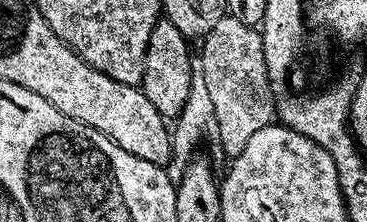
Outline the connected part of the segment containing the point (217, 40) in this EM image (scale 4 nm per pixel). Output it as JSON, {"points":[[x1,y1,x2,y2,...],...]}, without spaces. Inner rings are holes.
{"points":[[225,17,207,28,208,36,204,39,204,48,198,51,198,71,204,74,204,91,208,94,208,103,212,106,211,118,218,123,219,139,225,151,232,151,229,160,238,157,250,137,258,129,269,127,278,115,278,99,272,96,274,84,268,78,268,66,264,56,263,34,253,24,244,23,239,17]]}

